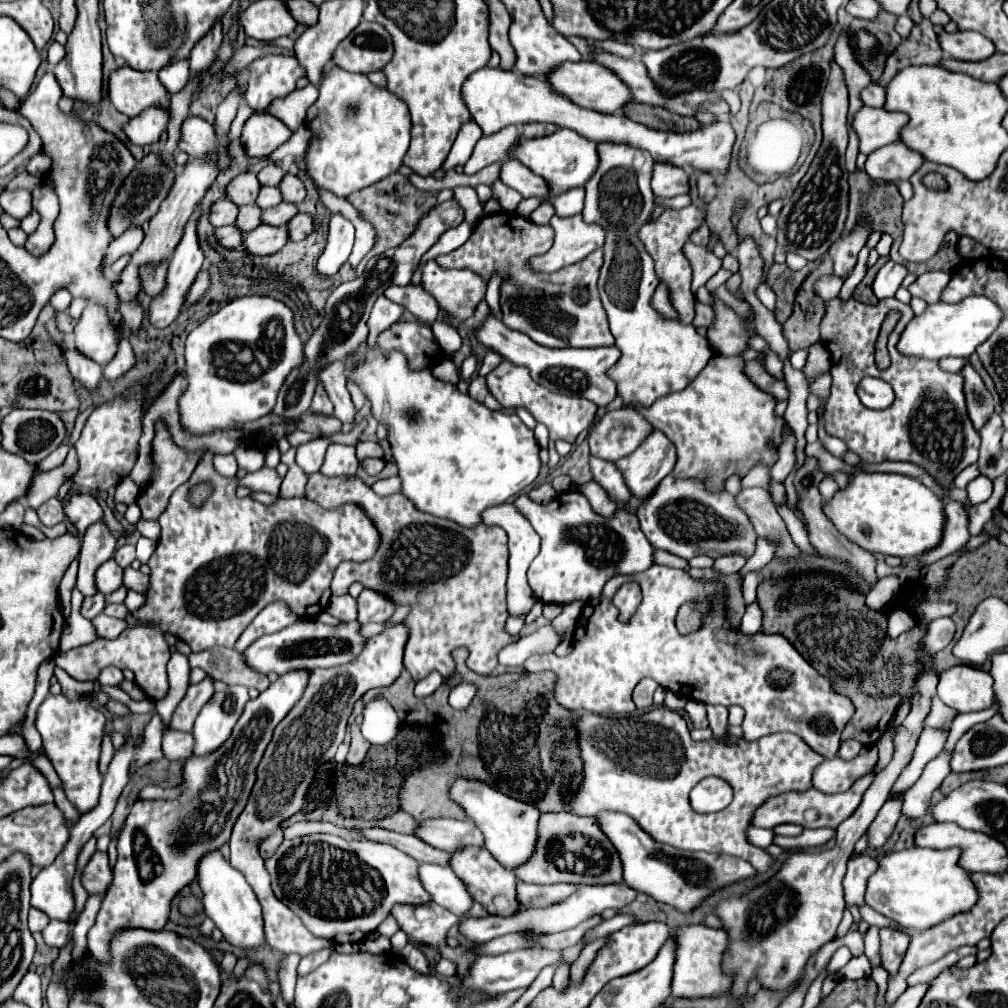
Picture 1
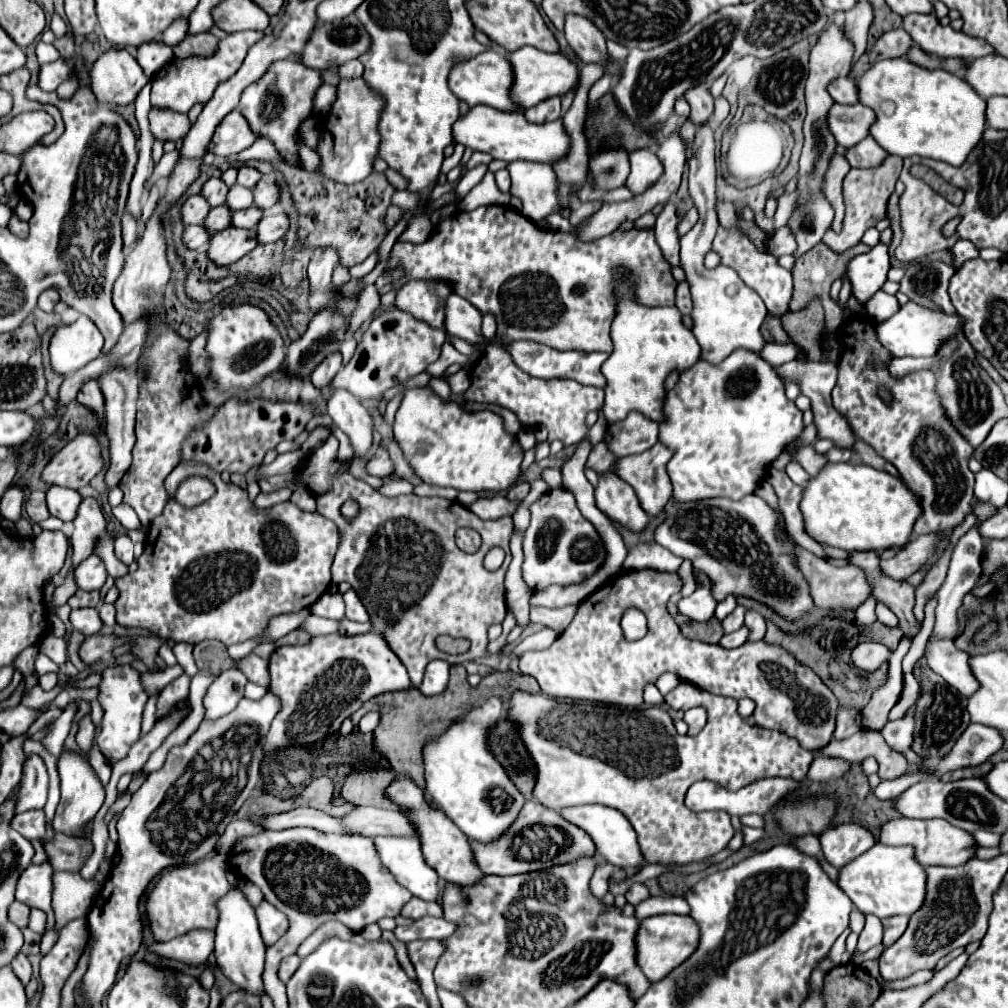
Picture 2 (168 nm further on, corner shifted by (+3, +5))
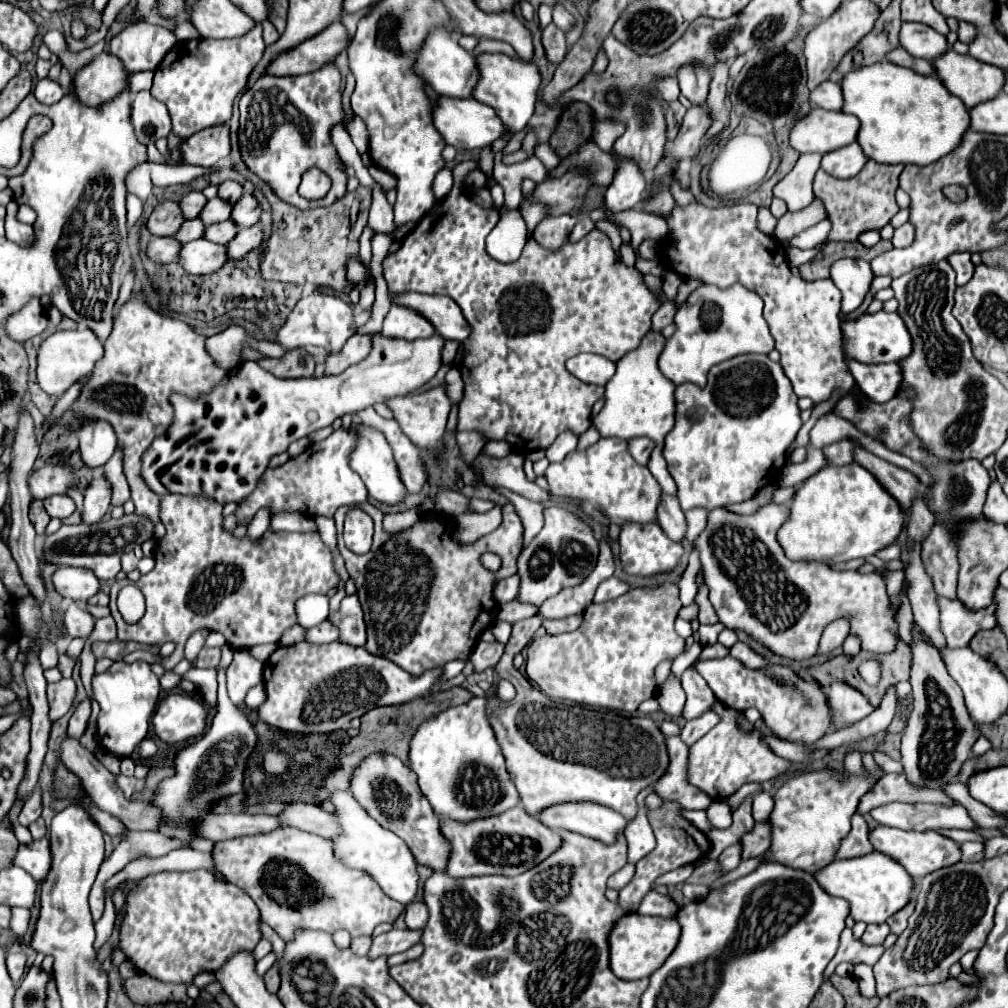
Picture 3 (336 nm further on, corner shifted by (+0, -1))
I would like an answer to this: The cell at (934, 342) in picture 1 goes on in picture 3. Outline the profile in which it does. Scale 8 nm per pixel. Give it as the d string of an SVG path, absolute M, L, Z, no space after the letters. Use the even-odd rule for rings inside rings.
M878 311L878 313L872 313L872 315L862 313L858 319L844 317L840 327L842 327L842 353L848 361L854 359L854 361L860 361L860 363L890 363L890 361L904 359L904 355L908 355L912 351L912 339L908 335L908 329L904 329L904 321L896 313Z

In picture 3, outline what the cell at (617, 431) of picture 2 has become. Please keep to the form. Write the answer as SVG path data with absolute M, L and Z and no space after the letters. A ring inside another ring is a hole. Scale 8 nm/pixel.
M640 437L640 439L632 439L630 441L630 451L632 451L632 457L640 463L640 465L646 465L650 461L650 455L654 451L656 443L648 437Z

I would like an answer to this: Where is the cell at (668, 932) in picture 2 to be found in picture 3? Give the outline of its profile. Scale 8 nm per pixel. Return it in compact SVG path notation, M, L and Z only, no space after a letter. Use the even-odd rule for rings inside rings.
M640 913L622 915L612 931L608 933L608 949L610 949L610 969L620 979L640 979L650 977L660 963L674 951L676 939L680 937L680 925L676 919L656 919Z

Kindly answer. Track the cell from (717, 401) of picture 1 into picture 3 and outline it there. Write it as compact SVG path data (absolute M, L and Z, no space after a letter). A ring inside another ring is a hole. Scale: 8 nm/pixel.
M752 353L752 355L738 355L734 359L728 359L716 367L710 369L708 373L708 383L706 387L696 387L694 383L682 383L676 387L676 425L674 429L666 435L664 439L664 449L662 449L662 455L668 463L668 471L670 475L674 477L676 485L678 485L678 499L680 499L680 507L684 511L692 509L692 507L704 507L708 511L716 509L716 507L724 507L724 505L730 505L730 503L742 503L742 501L748 501L752 499L762 487L766 485L772 485L778 481L780 477L780 471L782 467L786 465L786 449L790 447L790 443L796 439L796 433L800 431L802 427L802 419L800 419L800 409L796 405L798 397L796 393L792 391L792 385L790 385L790 379L784 375L780 363L774 363L768 359L768 355L758 355L758 353Z

